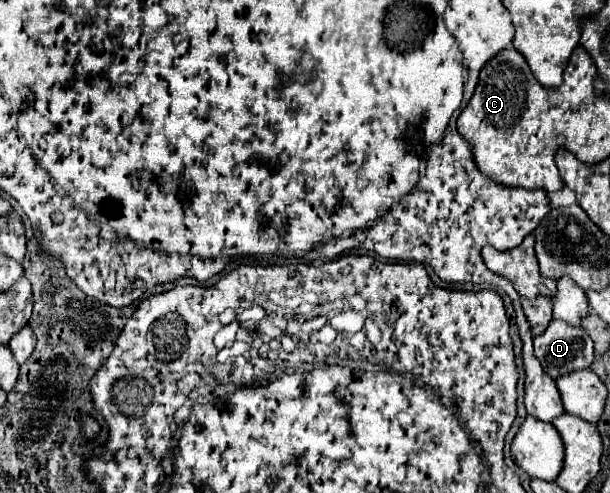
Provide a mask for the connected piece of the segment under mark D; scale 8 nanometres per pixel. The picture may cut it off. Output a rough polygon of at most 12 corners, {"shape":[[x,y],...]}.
{"shape":[[552,320],[534,338],[544,372],[558,380],[590,368],[594,344],[580,326]]}

